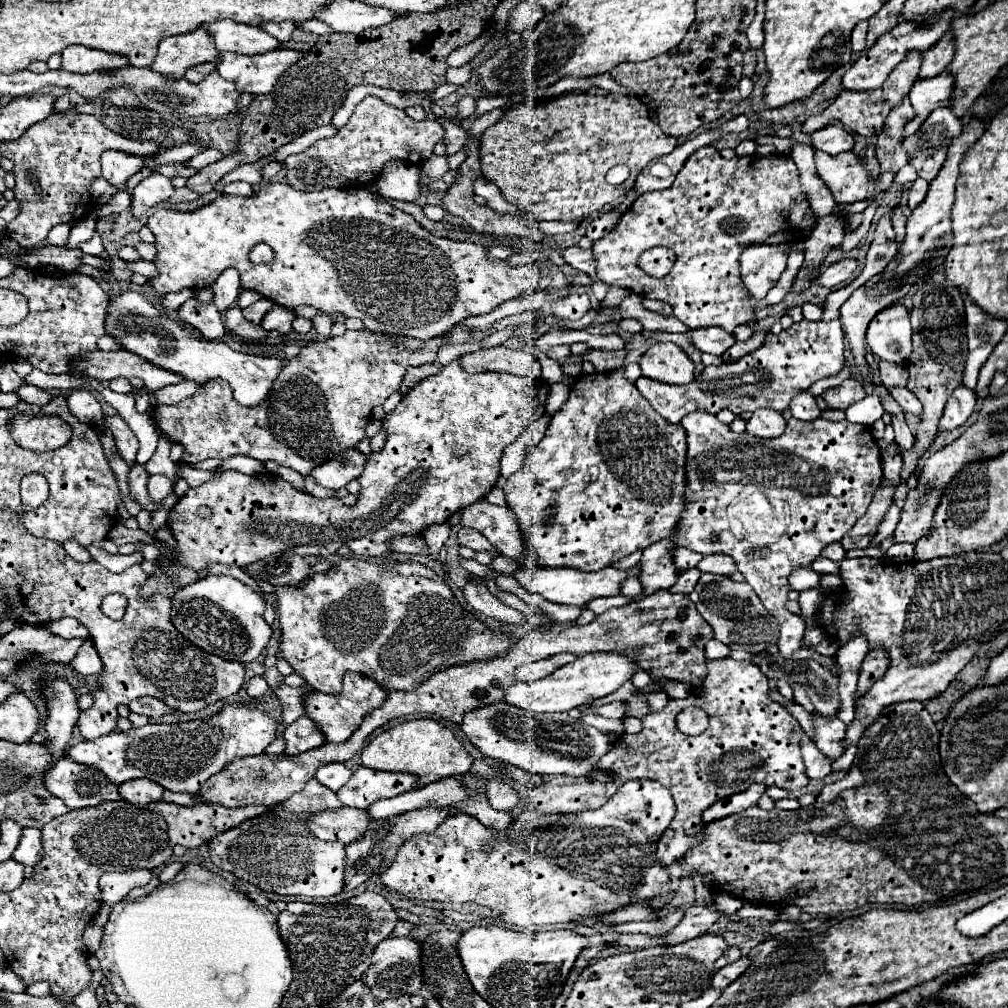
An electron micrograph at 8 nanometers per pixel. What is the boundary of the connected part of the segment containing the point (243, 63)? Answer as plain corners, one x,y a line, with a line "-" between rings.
278,50
266,52
262,56
238,56
234,52
224,52
218,58
216,70
222,78
234,80
240,94
268,94
282,72
298,62
302,52

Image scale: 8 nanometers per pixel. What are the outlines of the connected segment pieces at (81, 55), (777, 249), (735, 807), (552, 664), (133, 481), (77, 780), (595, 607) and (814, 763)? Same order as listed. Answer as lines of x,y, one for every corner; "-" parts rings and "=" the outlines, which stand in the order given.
68,46
62,52
62,70
74,72
74,74
86,74
86,72
96,72
104,68
120,68
124,64
128,64
124,56
92,50
86,46
=
750,244
742,250
740,274
750,304
758,304
778,282
786,268
788,252
788,244
=
752,784
746,792
738,792
734,796
718,800
718,804
712,804
710,808
706,808
706,812
702,812
702,822
712,822
712,820
718,820
730,814
738,814
750,806
756,806
764,790
766,790
764,784
=
556,654
552,658
546,658
546,660
540,660
540,662
532,662
532,664
524,664
524,666
518,666
516,672
514,672
514,678
516,680
540,680
548,674
552,674
554,670
558,670
560,666
572,662
576,656
572,654
=
134,464
128,472
130,496
136,498
142,504
142,508
154,512
154,504
148,500
148,494
146,494
146,484
148,484
148,472
146,472
144,464
=
68,756
48,772
44,786
68,808
86,808
106,800
120,800
116,784
108,782
96,768
76,764
=
624,596
599,597
590,600
586,606
588,606
594,614
602,614
602,612
614,608
614,606
624,606
624,604
628,604
628,602
630,602
630,600
624,598
=
800,732
800,740
802,740
802,756
804,756
804,764
806,764
806,776
808,778
824,778
832,772
830,760
826,760
822,756
822,752
818,752
816,744
810,740
810,736
806,732

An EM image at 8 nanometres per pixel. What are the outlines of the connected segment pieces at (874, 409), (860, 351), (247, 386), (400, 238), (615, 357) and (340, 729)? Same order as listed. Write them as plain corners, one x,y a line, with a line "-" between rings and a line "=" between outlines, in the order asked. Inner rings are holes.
874,384
874,390
872,394
866,396
866,400
860,400
858,404
852,404
850,408
846,408
846,420
864,424
864,426
872,426
874,420
882,418
884,406
882,406
878,390
880,390
880,384
=
968,122
962,128
962,134
958,138
952,140
952,144
948,146
948,158
944,162
944,168
940,170
940,174
930,182
930,190
924,198
924,202
912,212
912,216
908,218
906,224
906,238
902,244
902,252
898,258
894,258
884,272
876,274
874,278
870,278
864,286
860,286
840,308
840,324
844,328
844,336
848,340
850,352
854,356
854,368
858,368
858,376
862,380
862,384
872,384
874,382
874,372
870,370
870,364
866,362
866,328
870,324
870,320
886,306
898,302
904,294
910,292
914,280
918,276
922,276
924,272
920,272
922,262
932,262
936,266
940,266
946,258
948,252
936,252
942,248
950,248
952,244
952,222
950,222
950,210
954,204
954,184
958,180
960,174
960,162
964,160
966,150
982,136
984,132
984,124
980,122
=
132,290
110,296
106,332
114,336
122,348
150,360
160,368
176,372
186,380
202,384
212,376
222,376
222,380
232,386
234,400
242,406
258,406
268,396
280,368
286,364
286,360
282,358
236,352
226,344
206,340
200,334
192,334
182,324
174,322
166,314
160,314
160,310
156,310
148,300
144,300
138,292
=
270,182
260,184
258,194
246,198
222,194
194,212
158,208
148,218
148,228
156,236
154,244
158,250
154,258
158,276
148,278
148,286
160,296
186,288
198,290
212,286
224,268
236,268
240,272
242,288
256,290
272,302
278,300
280,306
296,308
300,304
310,304
324,314
340,312
344,316
360,318
372,332
412,336
420,340
440,336
468,316
488,314
502,302
536,290
540,280
540,268
536,262
512,268
504,260
490,260
480,244
438,238
422,228
410,214
394,208
366,188
324,188
308,194
298,192
288,184
-
258,242
274,248
272,262
252,264
248,260
248,252
=
588,348
588,350
580,356
580,360
582,360
582,362
584,362
584,360
590,360
590,362
594,364
596,372
610,372
610,370
622,366
626,354
628,354
626,350
622,350
622,352
618,352
618,354
610,354
610,352
604,352
604,350
592,350
592,348
=
346,672
340,694
336,696
328,696
320,692
304,694
304,716
314,720
314,724
322,730
326,742
344,742
360,726
364,714
382,706
386,696
388,696
388,690
382,688
376,680
370,680
368,676
362,676
358,672

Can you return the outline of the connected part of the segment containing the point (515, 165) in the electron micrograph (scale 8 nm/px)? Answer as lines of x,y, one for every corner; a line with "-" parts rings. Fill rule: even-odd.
564,94
546,102
518,104
518,108
510,108
494,126
486,128
480,138
480,170
486,180
494,182
502,190
510,204
530,212
536,220
582,222
624,196
634,186
638,172
650,160
670,154
674,146
676,140
666,136
658,124
652,122
648,109
636,96
-
618,164
628,166
630,176
620,186
612,186
606,182
606,172

